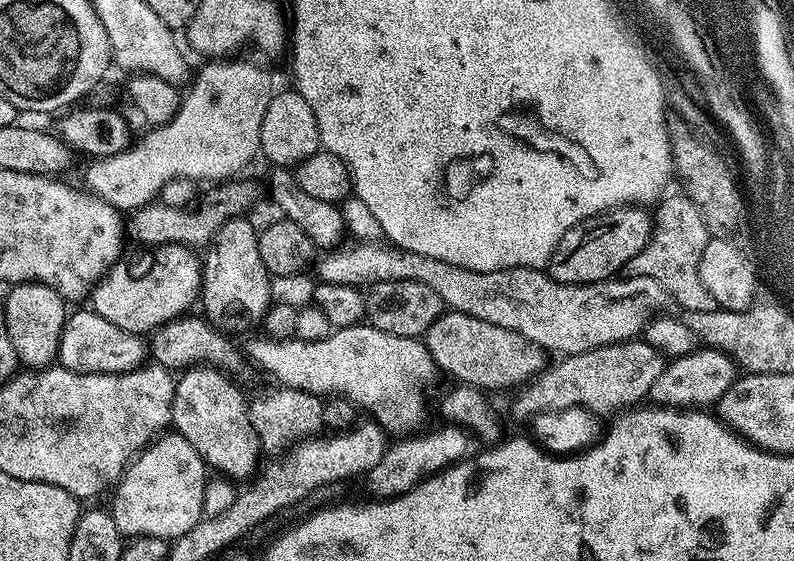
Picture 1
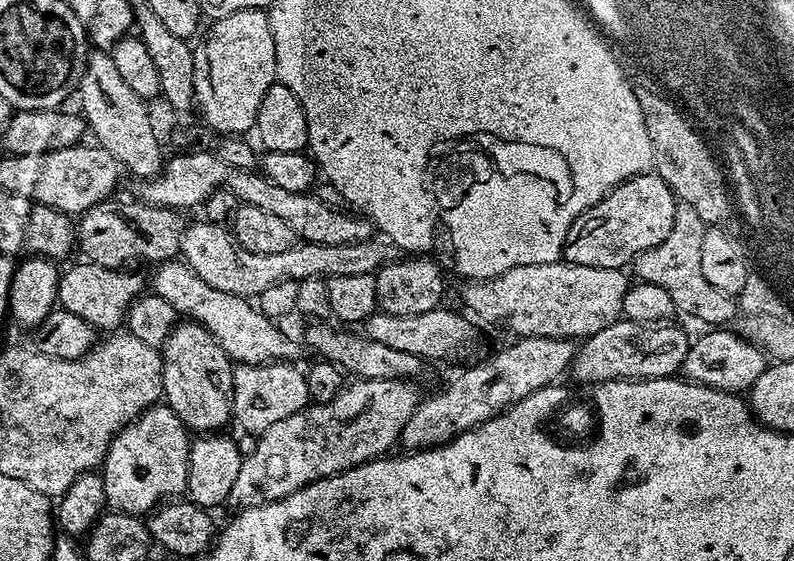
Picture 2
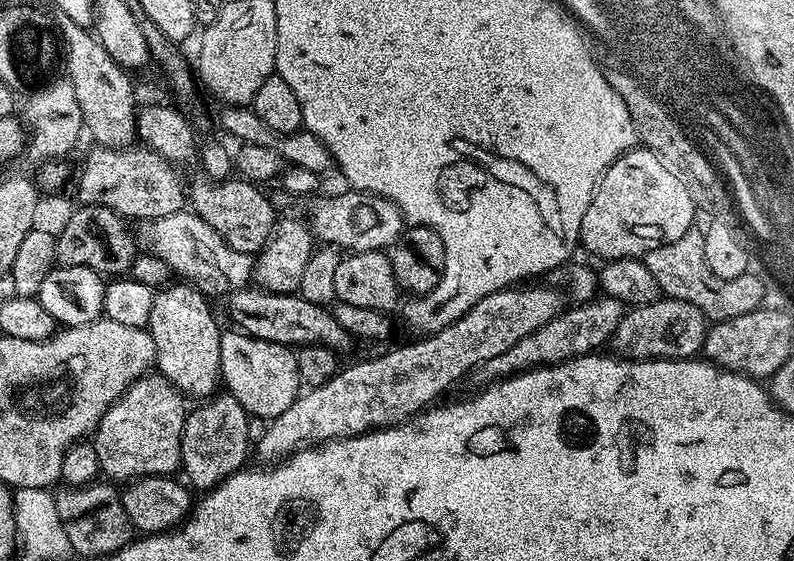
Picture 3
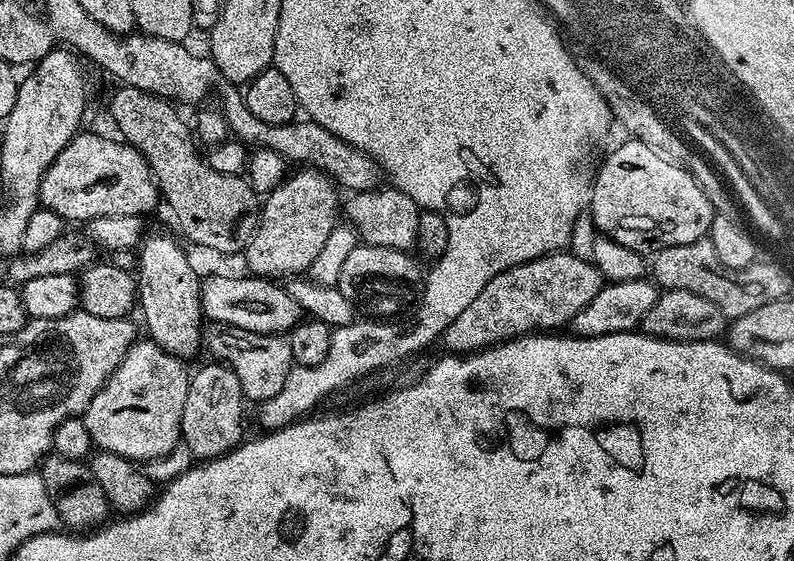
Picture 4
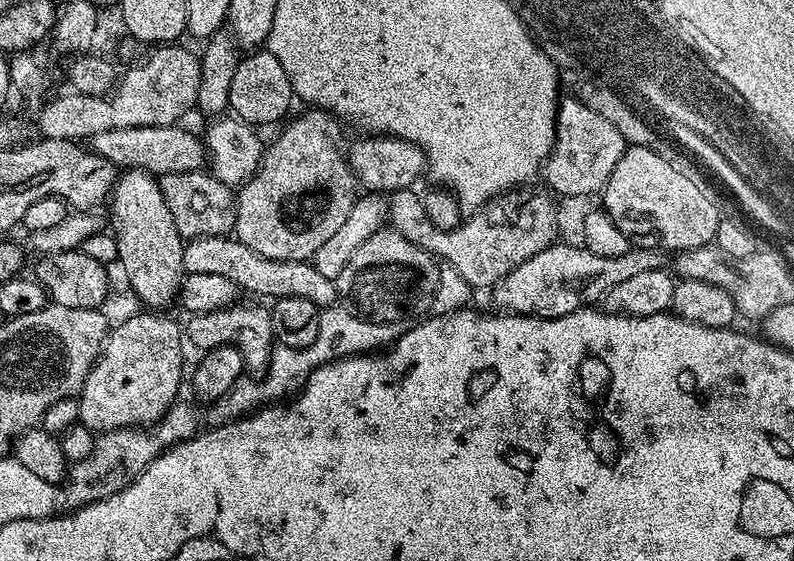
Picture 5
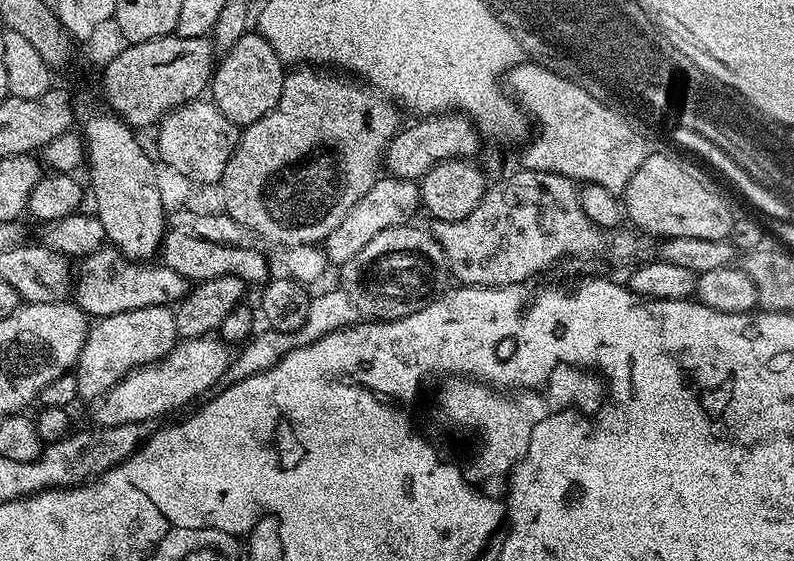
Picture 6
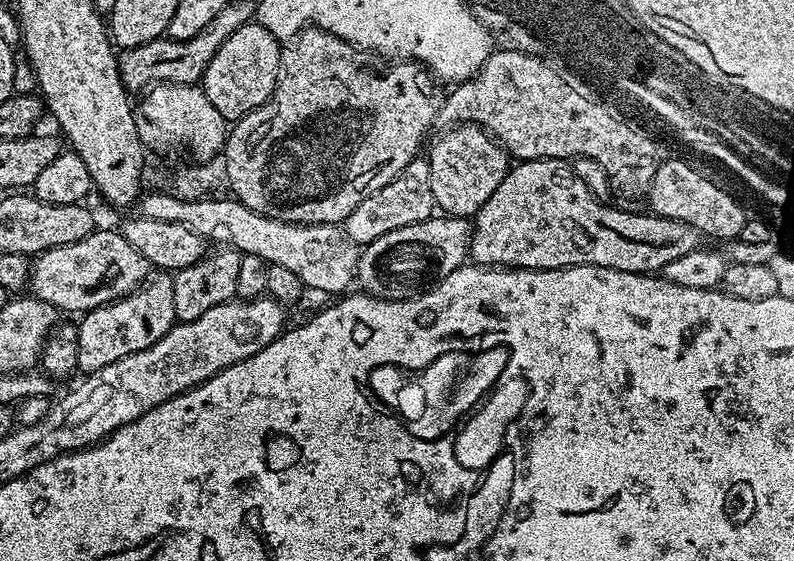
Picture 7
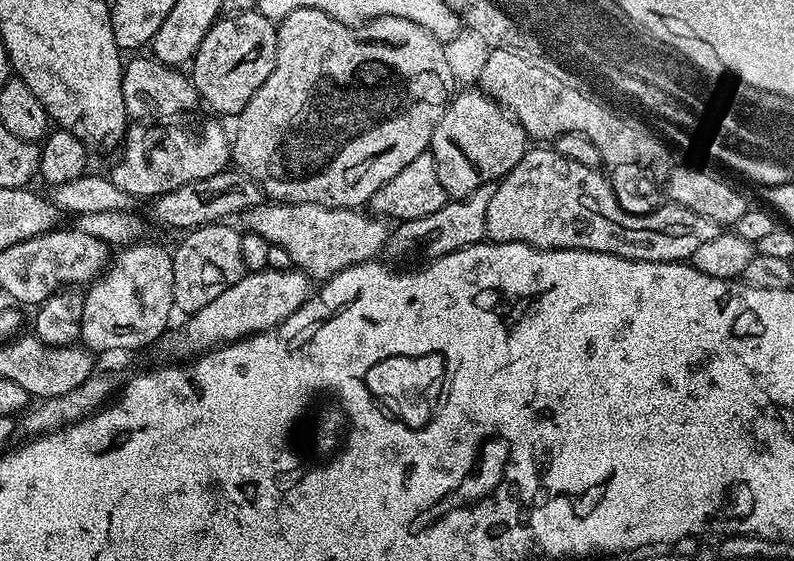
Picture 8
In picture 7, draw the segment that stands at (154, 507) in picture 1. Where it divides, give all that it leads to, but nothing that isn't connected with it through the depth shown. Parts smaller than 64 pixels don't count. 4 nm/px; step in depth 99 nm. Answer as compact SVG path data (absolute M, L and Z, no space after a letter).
M163 270L157 271L128 296L90 309L83 313L81 320L84 320L78 324L78 362L81 373L96 372L110 362L118 362L118 358L126 358L126 354L146 350L177 323L172 276Z

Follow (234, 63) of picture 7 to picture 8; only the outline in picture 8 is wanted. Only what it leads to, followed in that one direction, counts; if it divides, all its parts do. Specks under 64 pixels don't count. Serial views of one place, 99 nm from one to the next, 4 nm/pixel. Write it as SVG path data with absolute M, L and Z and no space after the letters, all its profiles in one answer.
M259 10L243 12L237 16L224 16L202 38L196 57L190 61L190 79L199 99L213 108L220 118L235 118L258 94L258 86L270 78L276 61L276 24Z

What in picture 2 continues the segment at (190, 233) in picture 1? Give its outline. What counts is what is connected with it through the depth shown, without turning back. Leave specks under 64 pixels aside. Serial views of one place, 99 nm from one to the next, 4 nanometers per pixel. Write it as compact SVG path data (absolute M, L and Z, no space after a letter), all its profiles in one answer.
M109 198L98 202L79 217L76 229L76 244L85 261L103 268L123 269L131 260L163 262L173 259L180 251L180 238L186 227L181 213L174 208L157 204L115 204Z

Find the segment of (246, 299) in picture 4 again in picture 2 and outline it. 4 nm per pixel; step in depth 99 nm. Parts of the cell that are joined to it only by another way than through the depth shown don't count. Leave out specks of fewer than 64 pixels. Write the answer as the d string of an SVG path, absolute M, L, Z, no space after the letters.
M312 322L307 326L304 334L307 344L319 353L321 359L333 363L345 373L352 372L353 377L368 380L418 380L427 368L426 362L417 355L391 349L390 346L385 346L382 342L374 342L357 331L332 328L326 322Z

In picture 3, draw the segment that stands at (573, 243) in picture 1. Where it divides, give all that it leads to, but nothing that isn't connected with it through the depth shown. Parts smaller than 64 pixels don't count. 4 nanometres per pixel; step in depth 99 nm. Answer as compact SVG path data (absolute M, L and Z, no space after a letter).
M637 146L622 153L602 174L596 192L592 195L586 214L582 214L582 226L578 241L581 249L585 248L592 256L601 256L601 261L630 260L643 258L650 250L663 244L678 242L694 226L692 220L698 211L691 200L690 191L670 170L661 167L648 148Z

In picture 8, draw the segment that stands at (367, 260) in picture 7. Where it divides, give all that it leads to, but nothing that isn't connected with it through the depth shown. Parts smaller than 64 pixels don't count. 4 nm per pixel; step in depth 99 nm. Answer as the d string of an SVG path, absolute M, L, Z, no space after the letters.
M483 184L478 186L478 190L474 190L474 194L470 194L465 200L449 199L447 204L443 204L434 214L430 214L426 218L414 218L413 220L405 220L397 223L395 227L389 231L388 241L384 244L383 255L389 261L392 260L420 260L416 262L431 262L441 260L446 254L450 254L454 250L462 250L471 244L479 244L485 239L484 223L486 222L486 206L490 206L490 198L494 198L496 193L496 184Z

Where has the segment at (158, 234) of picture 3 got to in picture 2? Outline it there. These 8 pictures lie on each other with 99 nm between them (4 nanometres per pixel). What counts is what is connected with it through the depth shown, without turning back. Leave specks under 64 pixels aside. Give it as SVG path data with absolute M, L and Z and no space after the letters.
M216 222L189 223L180 238L179 255L185 264L214 290L226 290L226 294L238 294L249 298L259 297L262 290L283 280L309 280L330 276L375 274L385 267L387 258L394 252L393 245L379 239L363 240L353 244L309 244L297 242L282 254L254 254L241 248L227 227Z

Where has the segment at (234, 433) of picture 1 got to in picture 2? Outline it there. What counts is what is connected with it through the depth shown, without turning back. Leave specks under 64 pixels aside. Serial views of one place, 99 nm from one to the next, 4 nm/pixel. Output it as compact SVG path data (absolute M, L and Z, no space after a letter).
M185 319L177 323L172 333L165 338L162 355L163 399L174 410L174 414L178 414L180 423L196 434L223 429L220 427L227 420L233 419L234 362L228 357L226 350L218 346L216 339L201 324Z

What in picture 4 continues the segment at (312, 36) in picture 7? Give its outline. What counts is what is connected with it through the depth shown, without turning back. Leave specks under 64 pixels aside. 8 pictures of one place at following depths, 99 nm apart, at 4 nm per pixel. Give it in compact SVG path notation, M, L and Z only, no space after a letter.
M304 166L286 175L259 205L256 228L242 249L247 271L254 277L265 278L296 278L307 273L310 262L322 251L330 230L336 228L336 212L338 216L342 208L339 194L337 185L317 168Z

